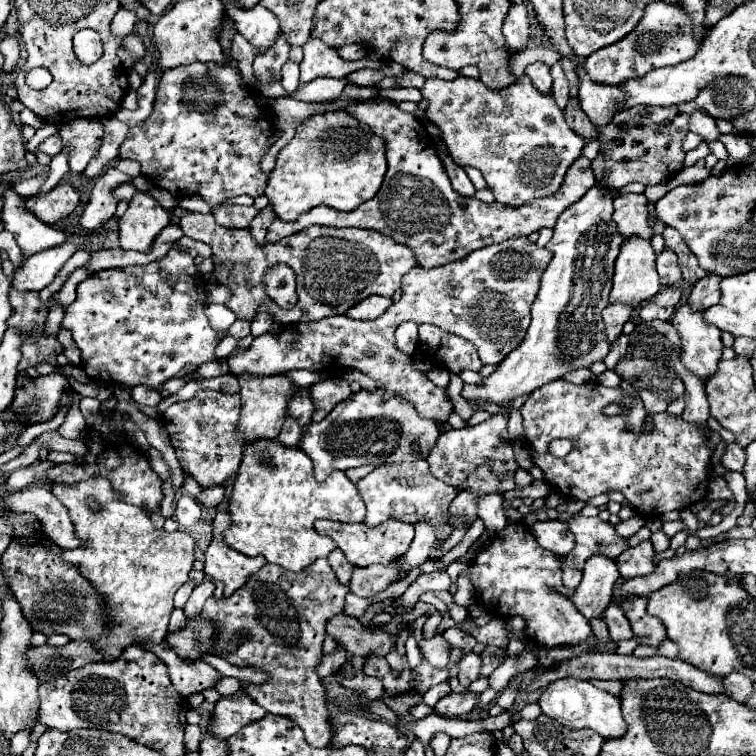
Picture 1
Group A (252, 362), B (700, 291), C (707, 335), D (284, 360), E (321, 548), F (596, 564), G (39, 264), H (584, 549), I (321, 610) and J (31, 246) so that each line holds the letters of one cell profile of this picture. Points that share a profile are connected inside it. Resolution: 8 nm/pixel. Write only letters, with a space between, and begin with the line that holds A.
A D
B
C
E
F
G
H
I
J

